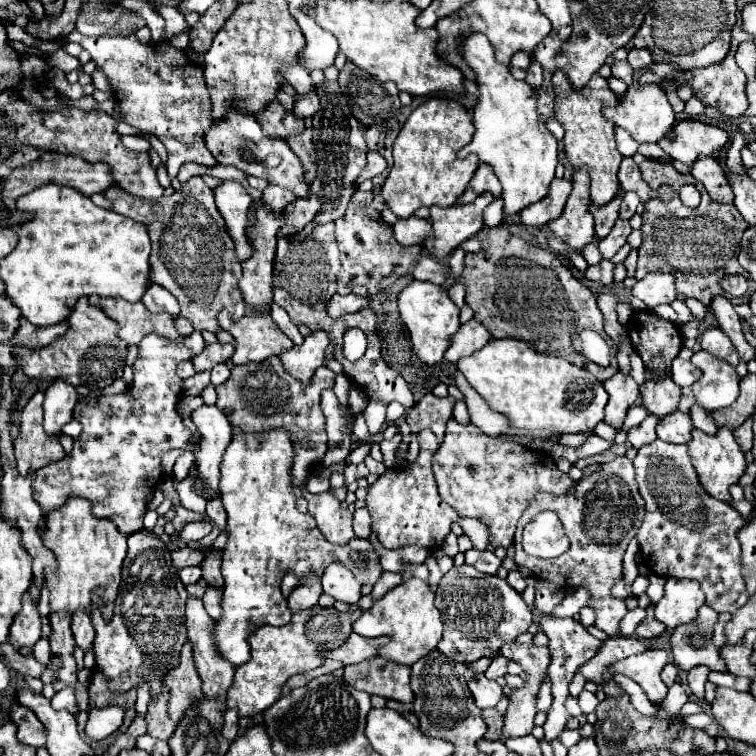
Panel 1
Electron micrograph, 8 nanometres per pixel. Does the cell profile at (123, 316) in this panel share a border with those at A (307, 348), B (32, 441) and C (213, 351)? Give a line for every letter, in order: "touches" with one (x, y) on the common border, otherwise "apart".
A: apart
B: apart
C: apart

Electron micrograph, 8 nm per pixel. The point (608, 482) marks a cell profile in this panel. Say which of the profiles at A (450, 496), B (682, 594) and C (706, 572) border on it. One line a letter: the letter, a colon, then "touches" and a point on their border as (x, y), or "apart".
A: touches (532, 500)
B: apart
C: touches (640, 495)

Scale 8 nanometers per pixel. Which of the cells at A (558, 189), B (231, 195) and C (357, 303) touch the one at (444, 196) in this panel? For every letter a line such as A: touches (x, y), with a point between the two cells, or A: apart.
A: apart
B: apart
C: apart

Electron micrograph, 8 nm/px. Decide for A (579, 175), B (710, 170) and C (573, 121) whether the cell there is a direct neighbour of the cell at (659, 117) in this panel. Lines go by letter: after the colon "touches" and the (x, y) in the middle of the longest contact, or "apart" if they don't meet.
A: apart
B: apart
C: touches (607, 117)

